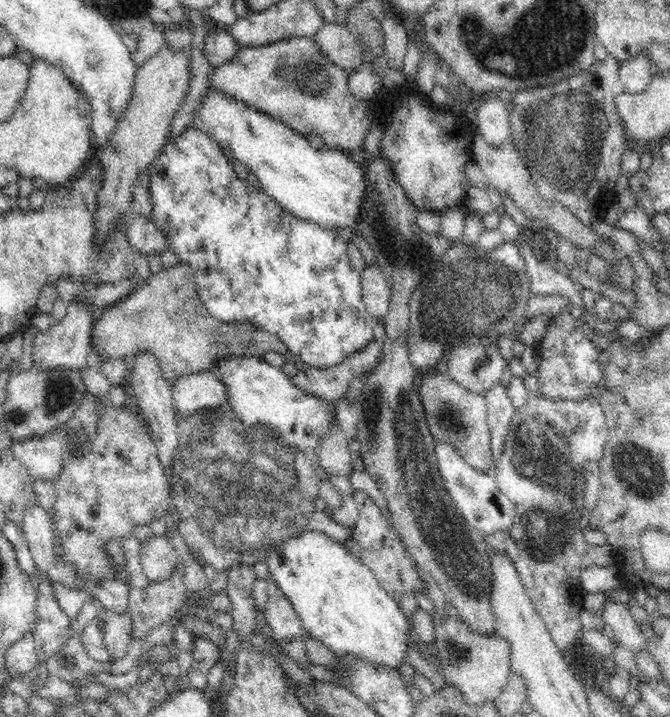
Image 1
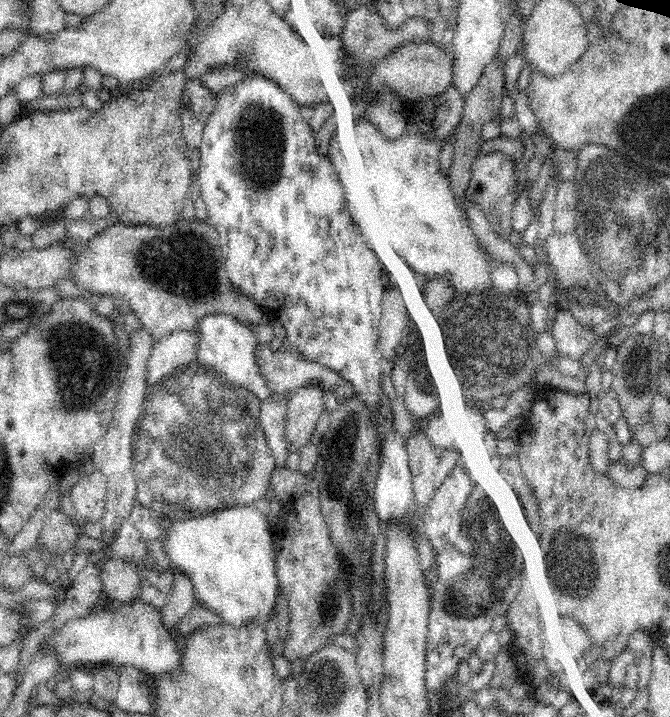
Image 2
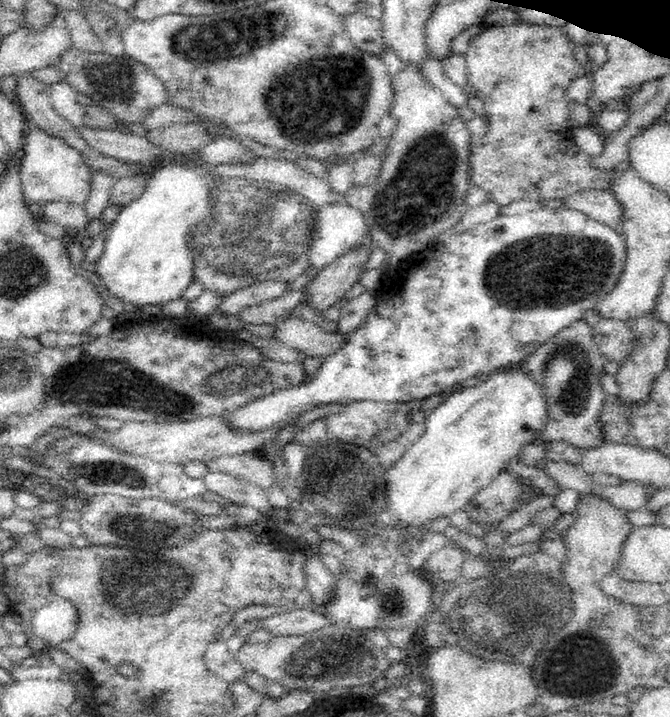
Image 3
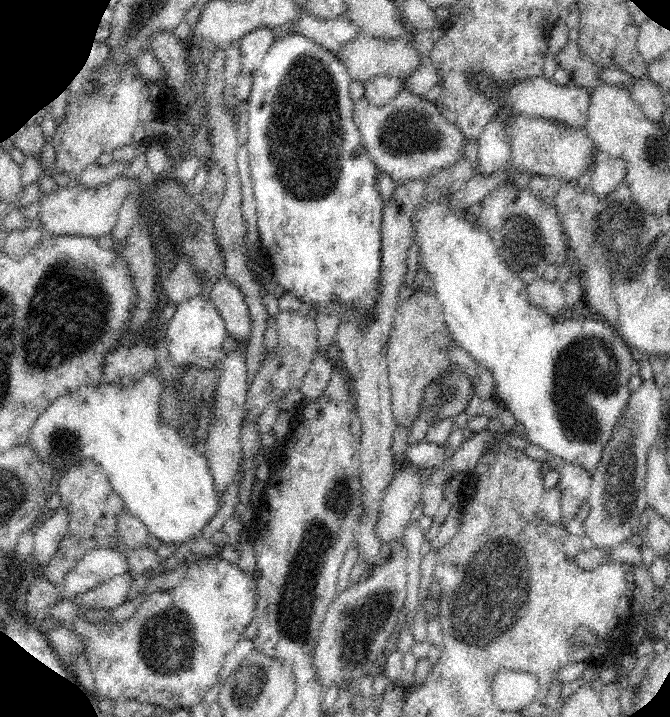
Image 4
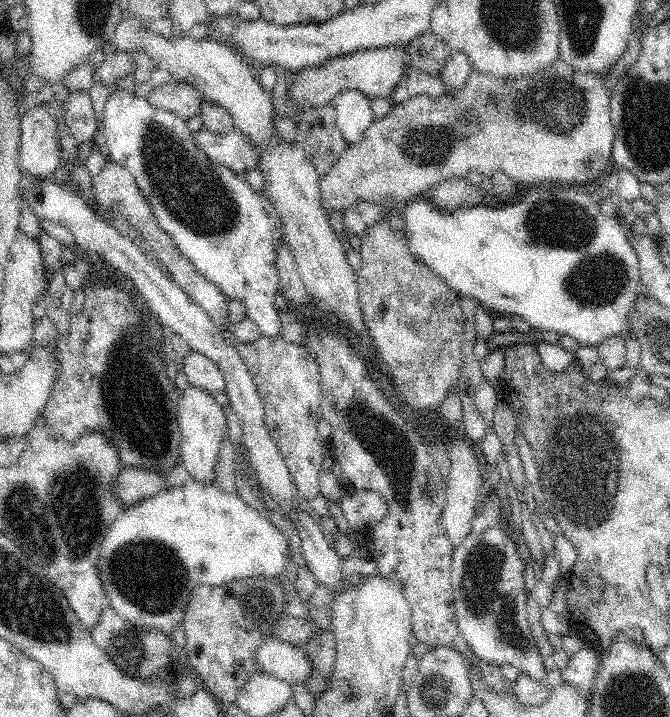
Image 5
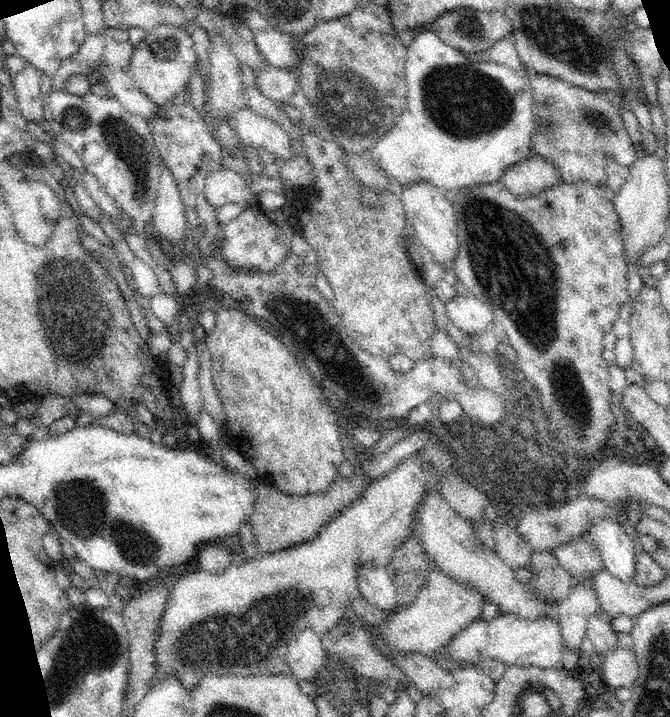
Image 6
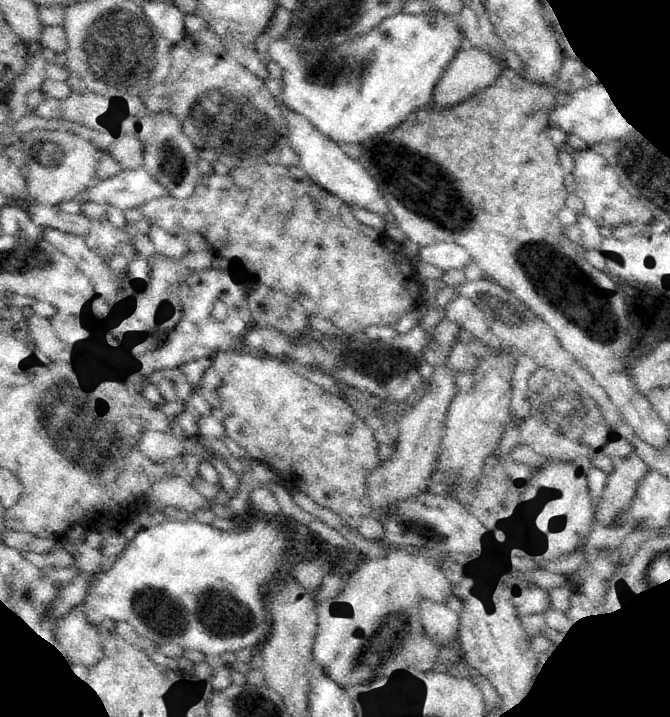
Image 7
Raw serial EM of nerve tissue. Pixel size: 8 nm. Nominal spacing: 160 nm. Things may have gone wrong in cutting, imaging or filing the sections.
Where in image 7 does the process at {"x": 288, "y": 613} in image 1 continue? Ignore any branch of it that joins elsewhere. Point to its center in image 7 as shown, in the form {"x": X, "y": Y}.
{"x": 168, "y": 22}

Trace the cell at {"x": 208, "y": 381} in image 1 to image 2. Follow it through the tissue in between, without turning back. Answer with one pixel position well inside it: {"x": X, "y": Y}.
{"x": 180, "y": 348}

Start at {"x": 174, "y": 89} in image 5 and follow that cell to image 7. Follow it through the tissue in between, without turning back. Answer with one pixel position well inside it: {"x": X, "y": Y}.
{"x": 662, "y": 401}

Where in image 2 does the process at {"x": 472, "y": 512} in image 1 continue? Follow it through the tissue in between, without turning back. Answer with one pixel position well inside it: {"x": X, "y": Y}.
{"x": 289, "y": 244}

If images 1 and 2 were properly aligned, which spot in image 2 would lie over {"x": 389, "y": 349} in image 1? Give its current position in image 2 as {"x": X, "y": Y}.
{"x": 383, "y": 371}

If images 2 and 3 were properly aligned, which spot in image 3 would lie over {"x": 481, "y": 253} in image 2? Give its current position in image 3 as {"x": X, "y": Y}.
{"x": 445, "y": 491}

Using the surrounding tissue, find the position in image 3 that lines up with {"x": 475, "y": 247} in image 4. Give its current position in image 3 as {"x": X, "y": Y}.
{"x": 480, "y": 463}

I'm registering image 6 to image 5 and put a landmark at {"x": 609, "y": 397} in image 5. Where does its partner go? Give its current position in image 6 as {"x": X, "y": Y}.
{"x": 60, "y": 390}

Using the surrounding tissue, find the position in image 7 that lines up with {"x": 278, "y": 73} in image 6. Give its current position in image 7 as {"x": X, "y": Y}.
{"x": 154, "y": 131}

